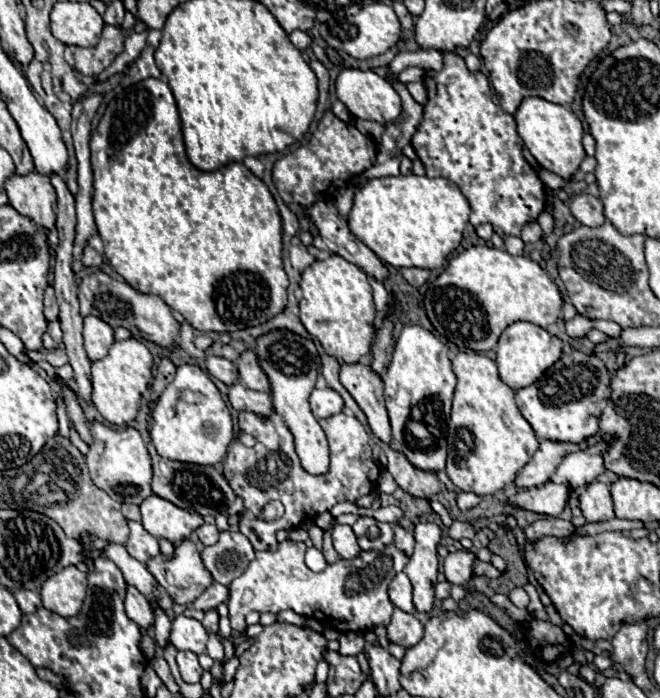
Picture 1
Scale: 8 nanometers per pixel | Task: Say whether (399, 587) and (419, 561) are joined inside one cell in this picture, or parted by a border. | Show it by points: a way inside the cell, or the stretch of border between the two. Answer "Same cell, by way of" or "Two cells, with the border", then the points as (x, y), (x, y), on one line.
Two cells, with the border (404, 571), (406, 573), (406, 576), (408, 576), (408, 578), (410, 579), (413, 588), (413, 603), (415, 606), (415, 610)

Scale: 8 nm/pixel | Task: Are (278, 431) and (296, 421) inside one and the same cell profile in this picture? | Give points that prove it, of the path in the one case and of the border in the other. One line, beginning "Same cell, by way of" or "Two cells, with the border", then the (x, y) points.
Two cells, with the border (273, 411), (276, 411), (284, 419), (286, 426), (288, 426), (294, 437), (295, 451), (299, 456), (302, 466), (313, 475)

